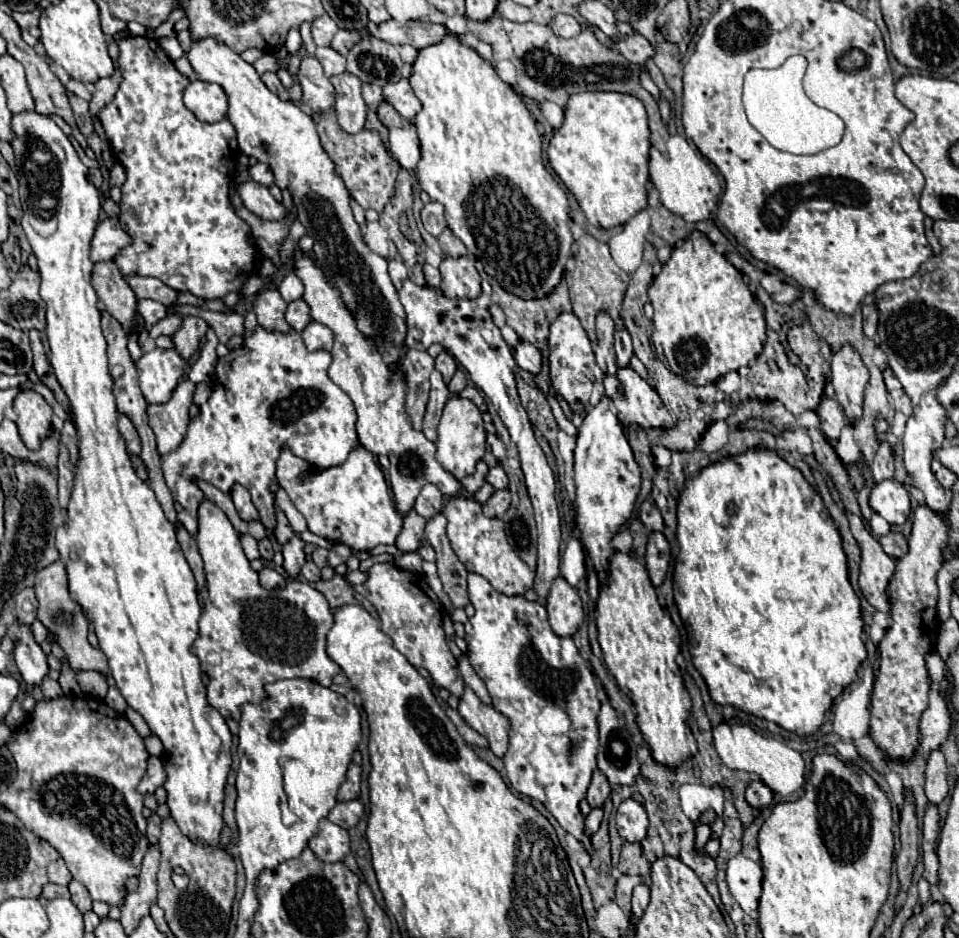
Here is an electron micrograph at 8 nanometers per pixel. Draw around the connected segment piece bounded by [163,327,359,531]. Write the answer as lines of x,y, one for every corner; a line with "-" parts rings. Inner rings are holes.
257,327
251,337
239,349
233,349
229,355
221,357
215,371
215,387
205,405
199,407
199,415
191,419
187,435
171,455
163,461
163,475
167,487
171,489
175,501
193,517
197,517
197,507
205,499
203,491
193,483
193,479
207,481
221,489
223,493
231,493
233,483
243,485
259,511
259,521
267,529
275,529
275,495
279,491
279,483
275,477
275,463
283,449
289,449
295,457
303,459
311,471
323,471
327,467
337,467
345,463
347,455
359,445
355,433
355,409
351,399
329,379
327,369
331,365
329,351
309,353
305,343
297,331
291,333
269,333
263,327

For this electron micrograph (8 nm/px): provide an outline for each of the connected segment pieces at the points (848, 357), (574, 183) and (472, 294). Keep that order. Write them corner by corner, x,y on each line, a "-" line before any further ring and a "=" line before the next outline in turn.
845,345
839,353
831,355
831,385
835,387
835,399
839,401
849,423
861,417
863,391
869,381
869,371
861,357
=
575,93
569,97
565,109
565,121
561,129
555,131
547,159
557,177
565,183
565,187
575,195
579,207
591,225
601,229
611,229
627,223
633,215
647,207
647,181
649,181
649,125
647,111
637,97
623,93
=
445,257
441,263
441,277
441,291
449,299
477,299
481,295
481,277
467,257

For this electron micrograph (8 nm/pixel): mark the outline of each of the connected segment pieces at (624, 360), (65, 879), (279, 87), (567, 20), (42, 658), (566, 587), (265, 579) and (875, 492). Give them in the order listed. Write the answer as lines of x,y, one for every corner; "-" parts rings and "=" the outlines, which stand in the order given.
625,329
615,333
615,353
617,353
617,367
629,367
629,359
633,357
631,337
=
63,859
53,861
53,863
49,865
49,869
47,869
47,875
49,875
49,881
51,881
51,883
57,883
57,885
69,885
69,881
71,881
71,873
69,873
69,869
65,867
=
265,73
265,75
261,75
261,79
263,79
263,83
267,85
267,89
273,91
275,95
283,95
283,93
285,93
285,87
283,87
283,83
279,81
277,73
=
557,15
557,17
551,21
551,29
553,29
555,35
565,37
565,39
575,37
575,35
581,33
581,25
579,25
577,19
571,17
571,15
=
21,625
21,635
15,643
15,663
21,671
23,681
27,683
29,689
39,687
41,681
47,677
49,667
47,667
47,655
43,653
43,649
35,643
29,625
=
557,577
553,581
545,607
549,623
559,637
571,637
583,623
585,613
577,589
573,589
563,577
=
265,567
261,573
259,573
259,581
265,589
275,589
275,587
285,587
287,579
283,575
279,575
275,569
269,569
=
887,479
871,489
869,505
891,525
903,525
911,513
909,493
897,479

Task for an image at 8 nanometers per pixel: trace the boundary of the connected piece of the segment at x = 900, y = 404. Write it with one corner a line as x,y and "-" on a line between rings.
897,389
897,391
891,391
889,393
889,403
895,411
901,411
903,415
911,415
913,407
911,407
911,399
909,395
903,391
903,389

